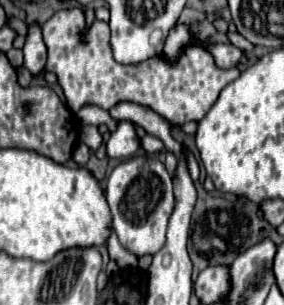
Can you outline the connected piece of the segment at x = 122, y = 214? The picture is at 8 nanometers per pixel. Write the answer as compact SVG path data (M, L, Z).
M132 157L120 163L106 183L108 205L112 213L112 227L122 243L122 247L136 257L154 255L160 251L166 239L168 217L174 209L172 177L166 171L164 163L146 157Z

